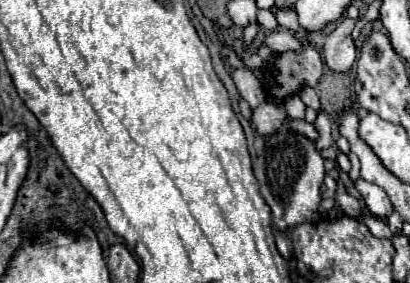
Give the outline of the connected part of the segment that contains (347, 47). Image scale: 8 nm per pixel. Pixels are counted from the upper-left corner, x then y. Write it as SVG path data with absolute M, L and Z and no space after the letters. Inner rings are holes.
M345 17L343 23L331 35L327 35L327 41L323 45L323 57L325 57L325 63L331 71L343 71L345 73L355 63L357 51L355 51L351 37L349 37L355 23L357 23L357 19Z

